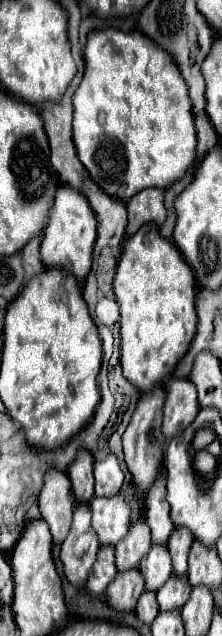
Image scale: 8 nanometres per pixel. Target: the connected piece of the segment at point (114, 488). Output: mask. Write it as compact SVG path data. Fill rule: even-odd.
M107 455L95 463L95 497L111 497L121 491L123 471L115 455Z

